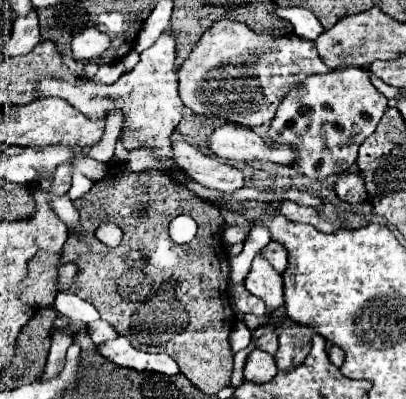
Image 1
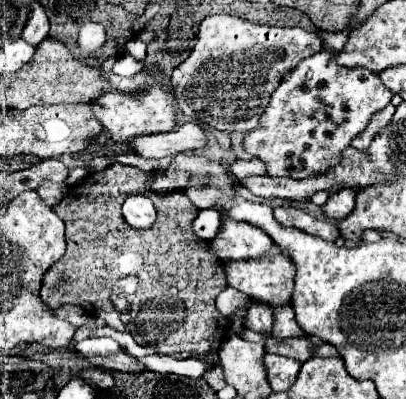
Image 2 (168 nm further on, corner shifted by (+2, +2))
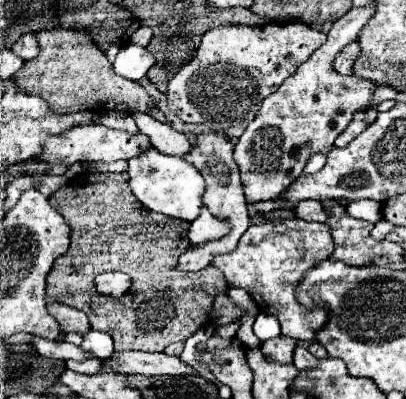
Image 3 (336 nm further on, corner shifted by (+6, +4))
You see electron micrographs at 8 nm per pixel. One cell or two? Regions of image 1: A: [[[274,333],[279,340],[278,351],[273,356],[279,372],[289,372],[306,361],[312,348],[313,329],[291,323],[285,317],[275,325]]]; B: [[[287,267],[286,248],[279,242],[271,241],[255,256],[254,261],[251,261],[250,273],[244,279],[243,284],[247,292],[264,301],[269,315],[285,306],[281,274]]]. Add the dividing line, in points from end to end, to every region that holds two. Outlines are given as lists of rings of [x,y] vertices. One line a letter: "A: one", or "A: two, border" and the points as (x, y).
A: one
B: two, border (261, 253), (270, 264), (280, 274)

